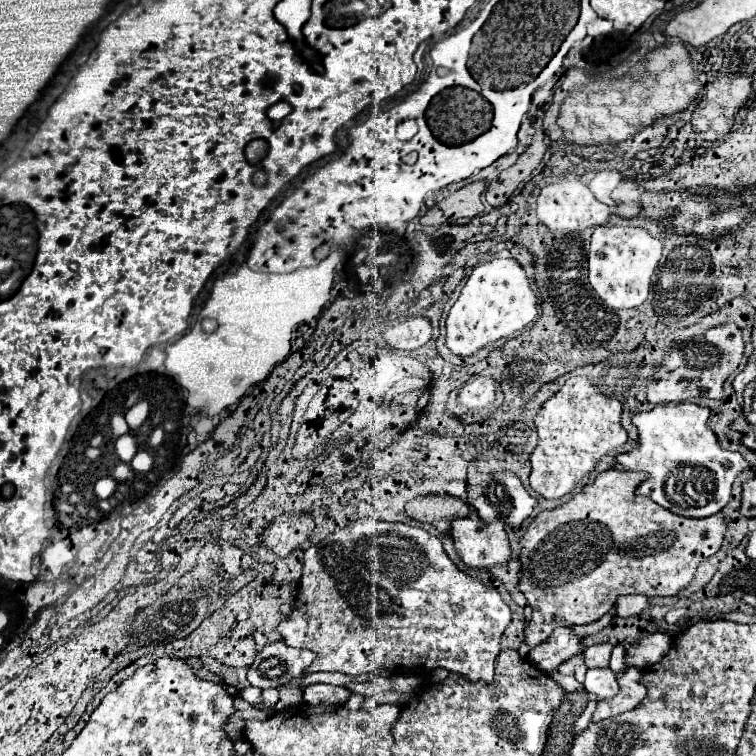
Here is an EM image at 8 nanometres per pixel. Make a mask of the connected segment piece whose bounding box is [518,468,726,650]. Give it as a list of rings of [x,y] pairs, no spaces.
[[[606,470],[590,480],[582,492],[574,494],[566,504],[540,512],[520,538],[520,582],[518,590],[526,596],[532,606],[532,620],[524,630],[524,642],[528,648],[536,648],[546,642],[556,626],[592,624],[610,612],[622,594],[644,594],[644,596],[676,596],[678,590],[688,586],[694,578],[698,564],[722,546],[726,524],[724,516],[716,514],[710,518],[688,520],[676,516],[646,496],[634,496],[636,486],[644,480],[640,472]]]

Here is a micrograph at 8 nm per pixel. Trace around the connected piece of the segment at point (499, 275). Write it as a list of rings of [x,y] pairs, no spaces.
[[[494,258],[476,266],[464,284],[460,298],[446,318],[446,344],[458,356],[472,356],[490,342],[514,336],[532,326],[538,306],[522,266],[512,258]]]

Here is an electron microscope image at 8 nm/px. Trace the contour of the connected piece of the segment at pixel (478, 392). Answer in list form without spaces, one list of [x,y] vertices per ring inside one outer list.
[[[480,376],[472,382],[468,382],[460,394],[458,394],[460,404],[472,408],[472,410],[482,410],[490,408],[496,400],[496,382],[488,376]]]

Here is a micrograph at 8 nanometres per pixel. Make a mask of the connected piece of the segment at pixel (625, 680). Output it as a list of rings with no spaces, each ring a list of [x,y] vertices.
[[[628,668],[624,674],[618,676],[620,690],[610,700],[598,700],[596,712],[592,714],[590,722],[602,722],[606,718],[624,714],[632,708],[636,708],[644,700],[644,686],[640,686],[640,672],[638,668]]]

